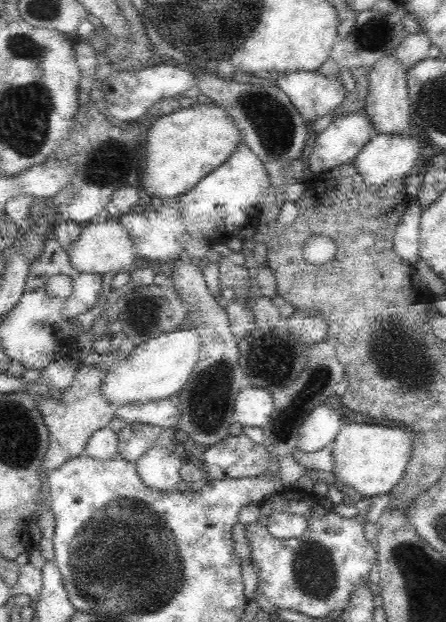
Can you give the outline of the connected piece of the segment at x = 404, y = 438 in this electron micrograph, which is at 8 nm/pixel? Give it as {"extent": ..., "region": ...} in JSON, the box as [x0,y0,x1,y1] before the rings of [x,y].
{"extent":[331,424,413,497],"region":[[[342,424],[331,446],[333,473],[340,486],[351,486],[363,497],[381,496],[393,490],[408,466],[413,440],[409,431],[379,424]]]}

